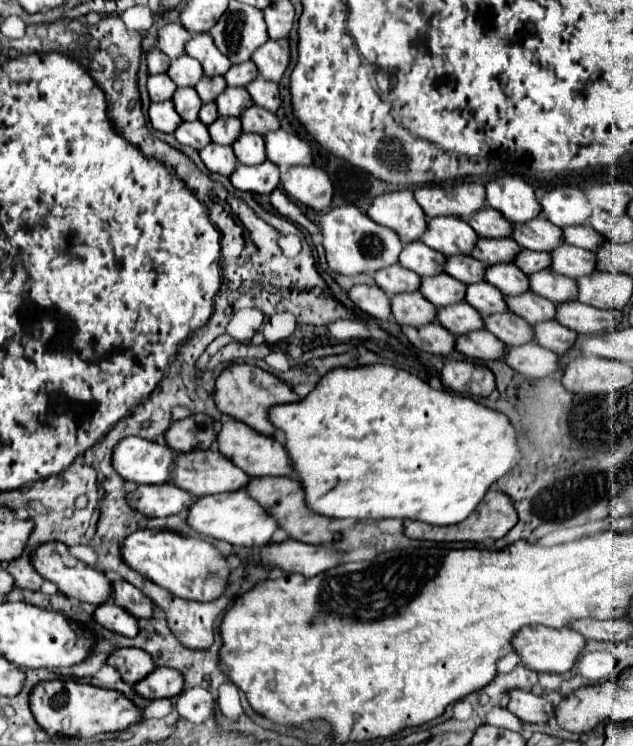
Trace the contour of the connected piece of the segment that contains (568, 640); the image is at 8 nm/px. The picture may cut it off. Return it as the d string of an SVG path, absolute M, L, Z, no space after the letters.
M526 626L514 638L516 654L520 654L524 666L534 672L550 672L550 674L570 672L574 668L580 652L584 650L584 644L586 644L586 640L580 632L570 630L570 628L556 630L556 628L548 628L548 626Z

